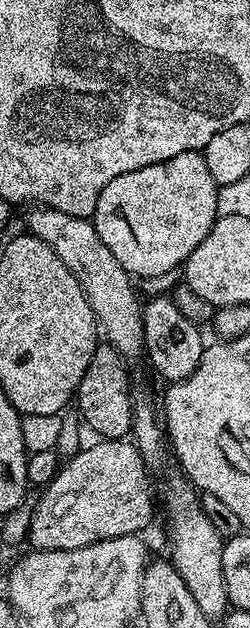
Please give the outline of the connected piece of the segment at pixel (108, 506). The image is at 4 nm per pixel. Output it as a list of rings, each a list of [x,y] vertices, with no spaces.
[[[106,439],[96,441],[93,447],[87,447],[81,448],[58,469],[49,485],[45,486],[40,501],[33,506],[28,541],[35,550],[78,549],[106,541],[110,537],[140,535],[147,529],[152,519],[152,483],[148,480],[151,479],[150,472],[135,442]]]

